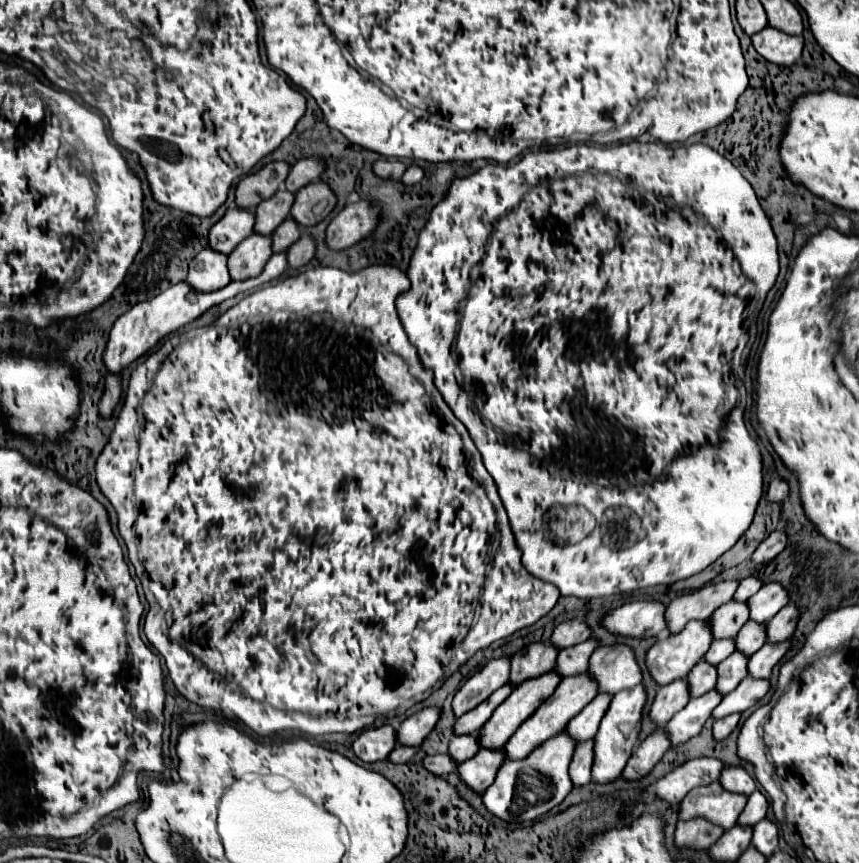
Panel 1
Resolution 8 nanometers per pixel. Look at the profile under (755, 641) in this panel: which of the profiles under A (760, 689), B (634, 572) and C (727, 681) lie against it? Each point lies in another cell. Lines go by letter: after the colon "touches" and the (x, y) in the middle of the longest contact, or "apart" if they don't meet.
A: apart
B: apart
C: touches (740, 654)

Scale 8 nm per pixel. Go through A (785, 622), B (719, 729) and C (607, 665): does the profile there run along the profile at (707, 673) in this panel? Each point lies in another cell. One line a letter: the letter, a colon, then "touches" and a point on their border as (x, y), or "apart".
A: apart
B: apart
C: apart

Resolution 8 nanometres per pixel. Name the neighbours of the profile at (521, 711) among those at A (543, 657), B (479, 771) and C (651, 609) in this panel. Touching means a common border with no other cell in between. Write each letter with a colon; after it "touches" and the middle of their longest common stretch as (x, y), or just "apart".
A: touches (532, 678)
B: touches (491, 749)
C: apart

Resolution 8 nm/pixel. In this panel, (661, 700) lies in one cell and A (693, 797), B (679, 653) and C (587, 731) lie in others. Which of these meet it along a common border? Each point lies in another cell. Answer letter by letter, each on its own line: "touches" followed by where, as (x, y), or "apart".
A: apart
B: touches (673, 681)
C: apart

